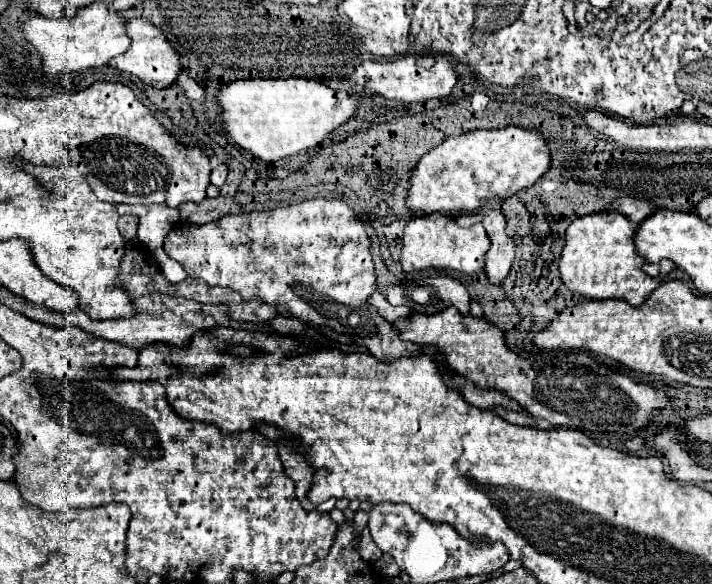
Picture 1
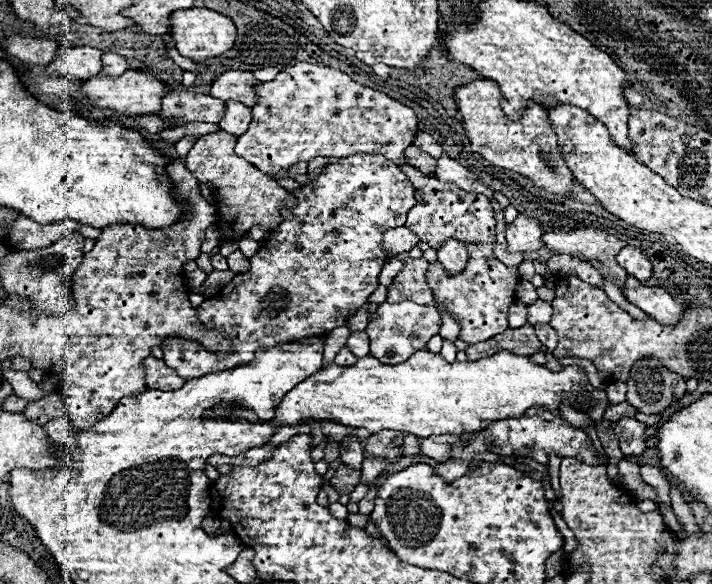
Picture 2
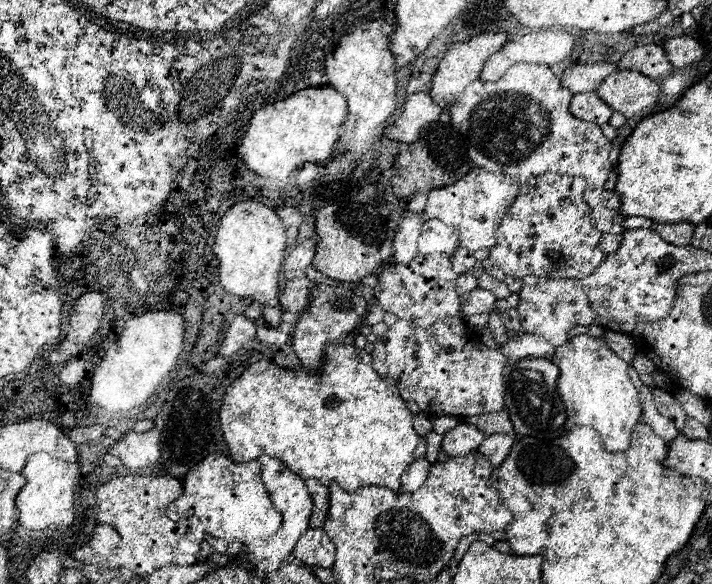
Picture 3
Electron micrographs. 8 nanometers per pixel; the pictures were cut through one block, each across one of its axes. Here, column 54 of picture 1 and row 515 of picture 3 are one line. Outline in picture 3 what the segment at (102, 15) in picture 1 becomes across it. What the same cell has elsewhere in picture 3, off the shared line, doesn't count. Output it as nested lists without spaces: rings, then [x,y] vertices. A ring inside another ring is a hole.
[[[38,452],[28,456],[26,466],[22,470],[22,476],[26,478],[26,484],[16,496],[16,508],[18,508],[18,524],[24,530],[44,530],[48,526],[62,526],[70,528],[74,520],[74,484],[78,474],[78,462],[62,462],[58,458],[52,458],[50,454]]]

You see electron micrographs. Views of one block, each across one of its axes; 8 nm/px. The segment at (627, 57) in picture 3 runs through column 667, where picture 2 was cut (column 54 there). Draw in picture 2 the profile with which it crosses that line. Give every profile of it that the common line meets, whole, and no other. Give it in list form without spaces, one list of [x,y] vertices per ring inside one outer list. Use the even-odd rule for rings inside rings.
[[[62,46],[58,52],[58,58],[52,60],[44,70],[50,76],[60,78],[76,78],[76,80],[88,80],[92,76],[98,76],[102,70],[100,62],[102,50],[90,48],[90,46]]]

